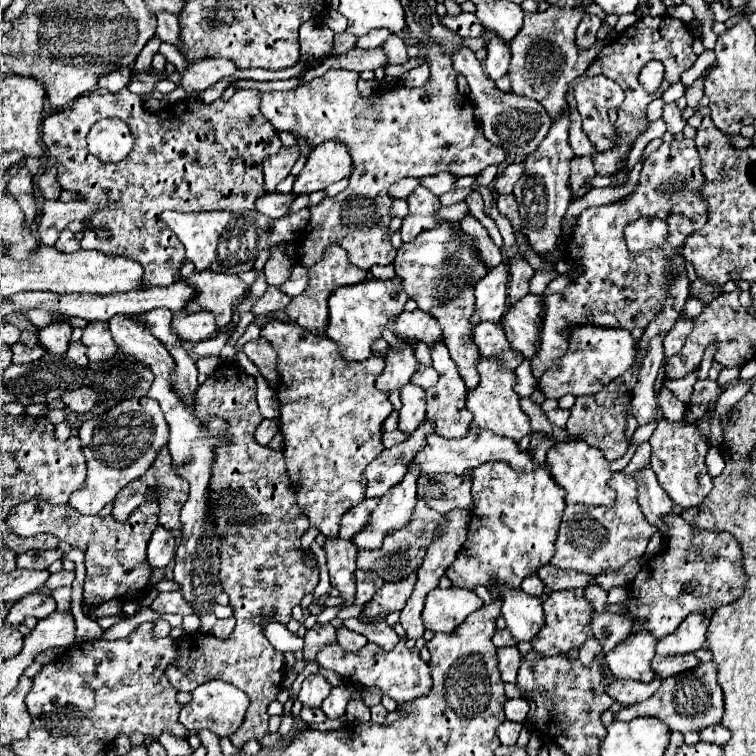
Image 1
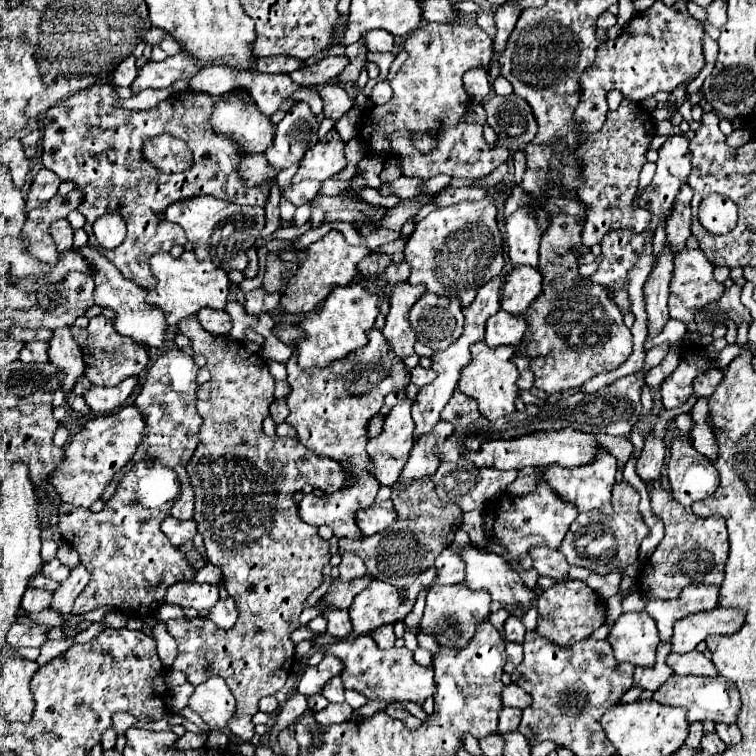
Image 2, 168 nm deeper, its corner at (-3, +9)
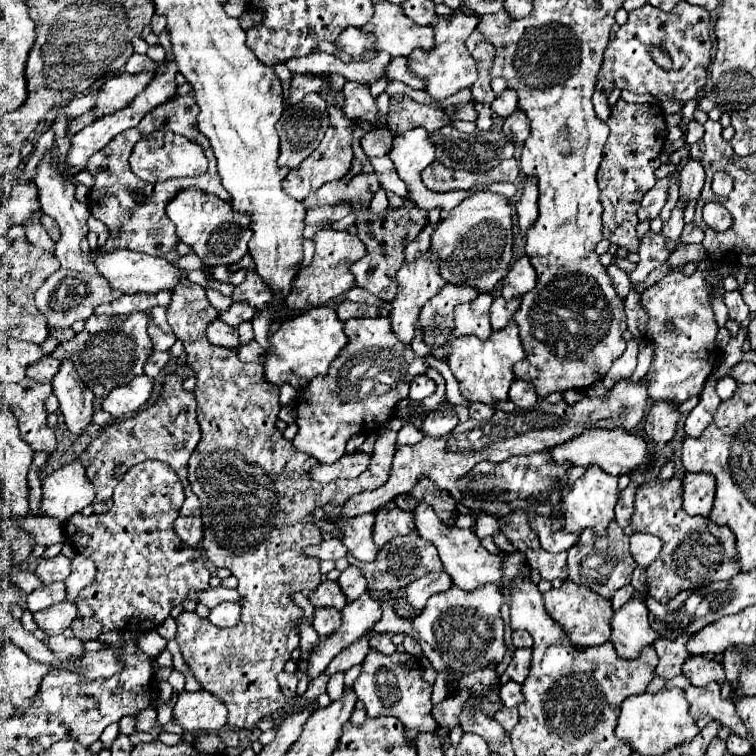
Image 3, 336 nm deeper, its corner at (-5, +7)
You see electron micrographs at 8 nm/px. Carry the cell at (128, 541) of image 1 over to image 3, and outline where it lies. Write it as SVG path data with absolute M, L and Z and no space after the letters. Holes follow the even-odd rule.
M149 459L121 477L109 513L91 517L75 513L63 523L65 541L75 553L91 557L97 567L95 581L75 601L77 617L71 629L77 639L97 639L101 631L111 629L153 631L173 607L185 599L197 601L197 591L209 587L211 573L199 551L183 545L173 529L183 501L183 485L175 471L163 461Z

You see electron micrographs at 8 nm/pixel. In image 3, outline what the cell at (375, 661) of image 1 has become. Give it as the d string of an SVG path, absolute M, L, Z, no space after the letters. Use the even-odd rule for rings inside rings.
M369 649L365 661L361 663L361 675L357 677L353 691L357 699L365 703L365 711L369 717L379 715L393 715L399 721L403 721L407 729L407 739L415 743L415 735L419 731L435 731L437 723L431 717L431 693L433 685L423 681L421 667L417 659L409 653L393 653L393 655L381 655L375 649Z

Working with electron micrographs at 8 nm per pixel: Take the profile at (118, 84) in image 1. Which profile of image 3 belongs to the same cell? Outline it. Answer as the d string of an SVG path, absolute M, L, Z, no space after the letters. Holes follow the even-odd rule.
M131 55L125 65L125 71L131 75L141 73L141 71L155 71L155 69L157 69L157 63L151 61L147 55Z

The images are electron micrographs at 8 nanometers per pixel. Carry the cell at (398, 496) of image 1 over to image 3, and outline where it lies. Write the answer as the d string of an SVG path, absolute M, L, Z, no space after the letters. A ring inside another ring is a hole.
M435 411L423 419L421 435L423 437L443 437L459 423L457 415L451 411Z

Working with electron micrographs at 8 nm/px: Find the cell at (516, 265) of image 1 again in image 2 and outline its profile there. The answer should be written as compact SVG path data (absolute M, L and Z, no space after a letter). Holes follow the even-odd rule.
M517 209L513 215L507 217L507 239L509 239L509 259L511 265L531 265L537 267L539 263L539 239L541 239L541 229L537 227L537 219L533 211L529 209Z

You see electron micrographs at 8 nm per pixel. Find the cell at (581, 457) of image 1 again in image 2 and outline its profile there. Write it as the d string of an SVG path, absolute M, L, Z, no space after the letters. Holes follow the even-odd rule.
M597 451L597 459L589 465L573 467L573 469L563 469L559 465L551 465L545 469L545 481L549 487L553 487L553 493L561 495L567 503L573 503L579 513L583 511L593 511L599 509L603 513L611 513L611 491L615 483L615 473L617 473L617 461L613 455L607 451Z

